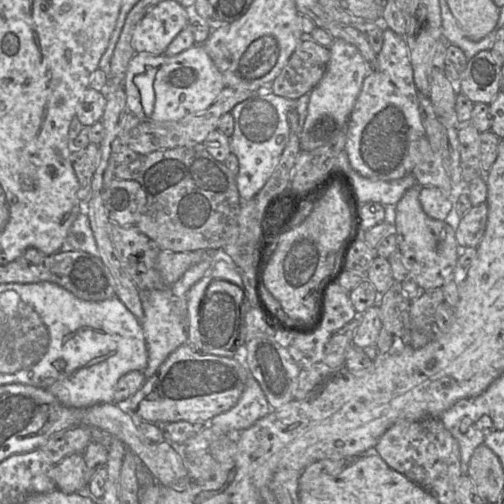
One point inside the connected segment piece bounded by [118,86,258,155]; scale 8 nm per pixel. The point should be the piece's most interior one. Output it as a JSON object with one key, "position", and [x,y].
{"position":[143,136]}

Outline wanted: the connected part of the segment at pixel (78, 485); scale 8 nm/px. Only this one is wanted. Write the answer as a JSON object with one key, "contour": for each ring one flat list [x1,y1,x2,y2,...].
{"contour":[[81,453,65,457,54,467,57,490,66,494,83,493,86,482,85,462]]}

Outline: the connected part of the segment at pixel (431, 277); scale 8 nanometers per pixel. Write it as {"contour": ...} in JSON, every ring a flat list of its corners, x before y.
{"contour":[[420,186,409,188,395,204,395,235,397,249,411,278,424,291,441,288,452,280,453,269,462,249,455,239,455,230,445,221,430,218,423,211,420,201]]}

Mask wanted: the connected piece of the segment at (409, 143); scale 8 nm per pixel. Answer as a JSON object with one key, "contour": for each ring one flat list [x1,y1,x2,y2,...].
{"contour":[[384,28,383,46,376,55,370,72,363,81,346,124,345,152,351,168,371,180,391,181,412,173,418,162,418,148,425,130,419,114,418,91,415,87,409,50,404,36]]}

